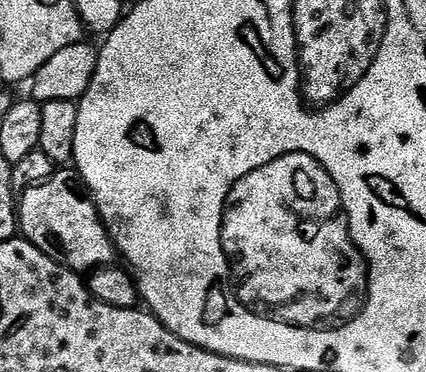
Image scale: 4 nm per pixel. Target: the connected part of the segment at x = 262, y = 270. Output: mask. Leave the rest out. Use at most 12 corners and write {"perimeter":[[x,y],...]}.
{"perimeter":[[287,152],[230,190],[224,238],[240,305],[312,312],[344,332],[342,198]]}

